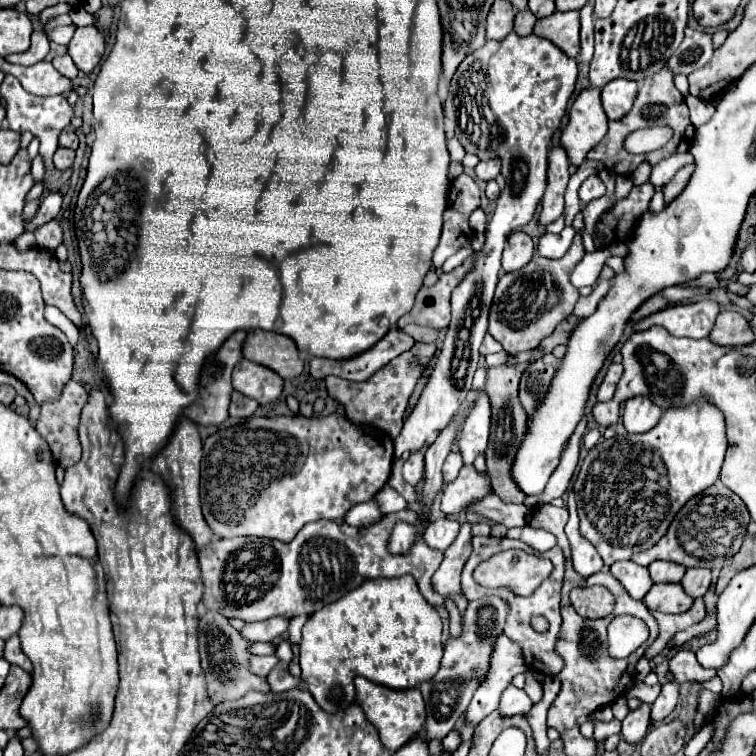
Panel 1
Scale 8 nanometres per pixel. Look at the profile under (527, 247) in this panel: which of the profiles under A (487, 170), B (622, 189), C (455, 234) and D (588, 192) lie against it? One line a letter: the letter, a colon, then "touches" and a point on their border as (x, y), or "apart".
A: apart
B: apart
C: apart
D: apart

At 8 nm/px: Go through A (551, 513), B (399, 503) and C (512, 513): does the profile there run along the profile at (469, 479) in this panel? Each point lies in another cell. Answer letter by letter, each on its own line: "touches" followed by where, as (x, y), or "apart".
A: apart
B: apart
C: touches (478, 501)

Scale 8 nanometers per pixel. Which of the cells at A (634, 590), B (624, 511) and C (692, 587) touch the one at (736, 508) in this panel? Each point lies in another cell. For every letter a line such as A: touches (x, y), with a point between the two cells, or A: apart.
A: touches (637, 564)
B: touches (671, 520)
C: touches (699, 567)

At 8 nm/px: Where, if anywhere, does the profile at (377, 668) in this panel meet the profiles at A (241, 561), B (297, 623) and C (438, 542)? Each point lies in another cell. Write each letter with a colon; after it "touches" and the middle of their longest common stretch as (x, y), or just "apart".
A: touches (377, 578)
B: touches (302, 629)
C: apart

